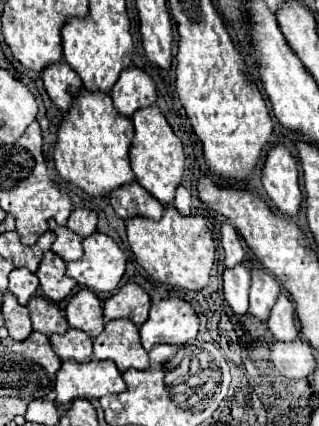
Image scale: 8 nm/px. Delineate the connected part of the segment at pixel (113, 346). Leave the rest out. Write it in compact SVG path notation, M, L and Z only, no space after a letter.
M129 319L109 321L101 335L93 339L93 357L115 361L121 373L127 369L147 369L149 357L139 341L139 329Z

